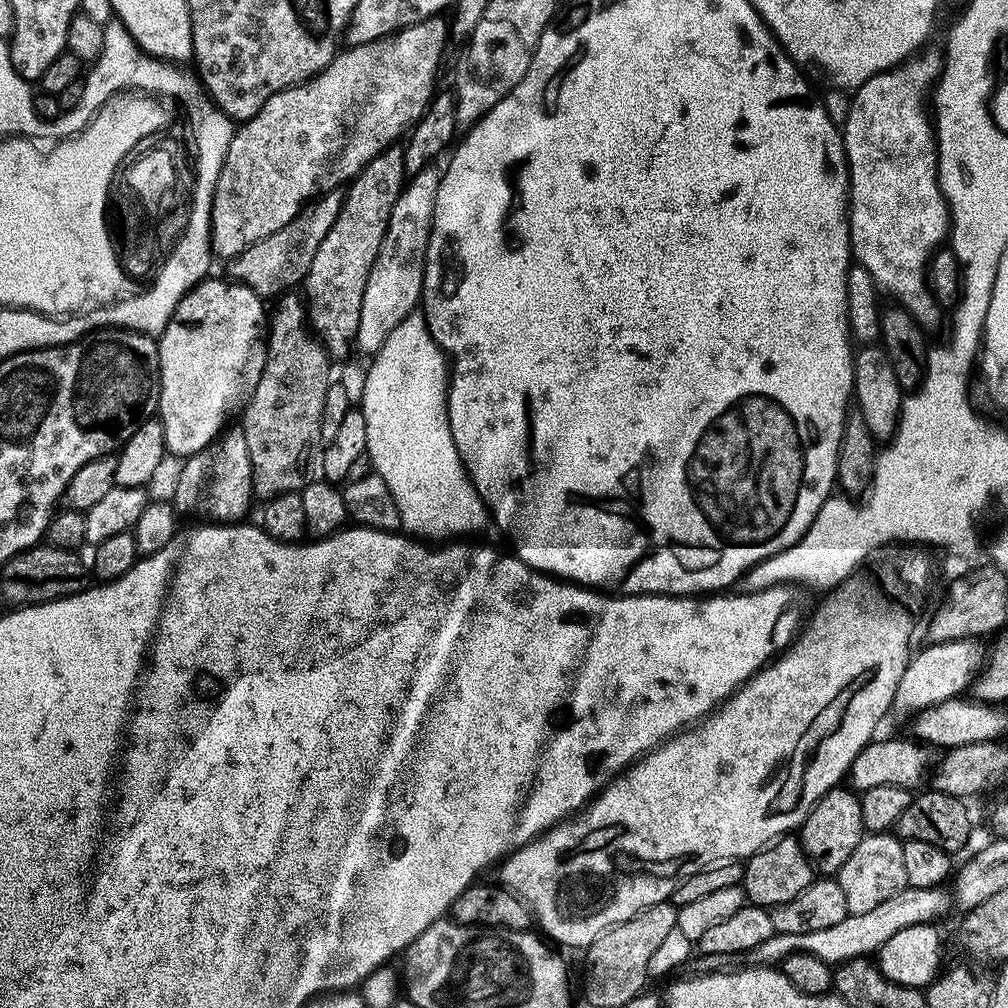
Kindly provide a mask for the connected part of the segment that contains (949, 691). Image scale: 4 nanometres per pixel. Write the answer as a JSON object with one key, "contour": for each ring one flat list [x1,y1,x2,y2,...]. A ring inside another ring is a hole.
{"contour":[[979,639,951,640,941,644,928,644,920,653,909,659,906,670,902,674,902,682,898,682,898,690,894,694,892,712,895,715,915,717,947,700,963,697,964,692,973,687,974,681,980,675,986,664,986,648]]}

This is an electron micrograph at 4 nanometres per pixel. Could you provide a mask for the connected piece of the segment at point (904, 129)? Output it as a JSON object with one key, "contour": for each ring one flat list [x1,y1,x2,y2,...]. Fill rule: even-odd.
{"contour":[[924,50,895,68,872,76,851,93,849,113,842,125,844,157,848,159,848,233,855,263,870,270,870,278,874,278,877,289,885,297,893,296,899,307,905,308,928,330,942,315,940,304,928,288,928,261,950,232,948,203,940,189,936,165,934,120,929,113,928,116,924,113,926,97,933,91,941,67,941,53]]}

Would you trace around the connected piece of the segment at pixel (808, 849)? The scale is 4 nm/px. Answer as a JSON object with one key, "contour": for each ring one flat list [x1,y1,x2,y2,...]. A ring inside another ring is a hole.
{"contour":[[837,786,829,790,810,810,810,814,798,829,800,844,811,860,813,869,820,874,839,873,846,858,854,854,858,842,865,835,860,797,848,786]]}

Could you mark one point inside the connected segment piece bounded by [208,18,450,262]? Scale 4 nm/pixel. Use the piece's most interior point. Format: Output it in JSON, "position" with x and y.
{"position":[307,140]}

